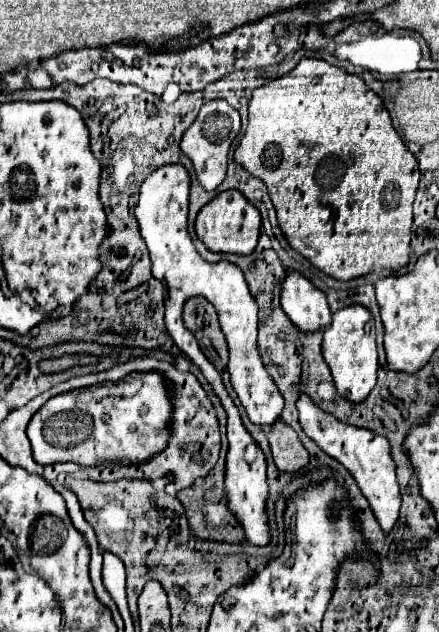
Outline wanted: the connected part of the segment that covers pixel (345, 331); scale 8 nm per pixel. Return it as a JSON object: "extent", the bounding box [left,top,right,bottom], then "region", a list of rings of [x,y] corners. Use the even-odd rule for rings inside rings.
{"extent":[322,304,378,404],"region":[[[354,304],[338,310],[332,318],[332,324],[324,330],[322,354],[326,364],[330,366],[338,394],[354,404],[364,402],[366,396],[376,386],[376,370],[378,370],[374,318],[368,312],[368,308]]]}

